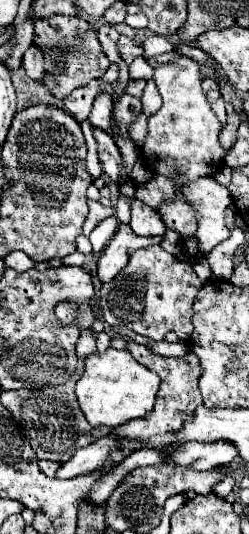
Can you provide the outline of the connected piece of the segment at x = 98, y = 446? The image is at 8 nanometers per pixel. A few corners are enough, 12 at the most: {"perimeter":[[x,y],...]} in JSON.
{"perimeter":[[117,437],[77,449],[55,477],[73,479],[117,461]]}

